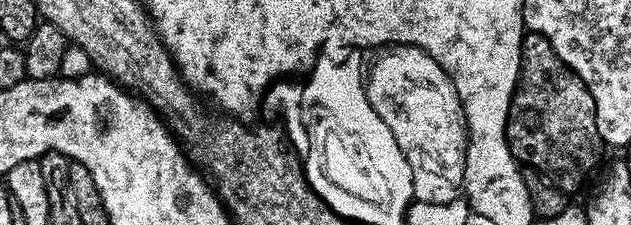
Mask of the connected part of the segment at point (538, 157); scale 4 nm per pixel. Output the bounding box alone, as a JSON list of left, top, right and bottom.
[507,32,605,195]

